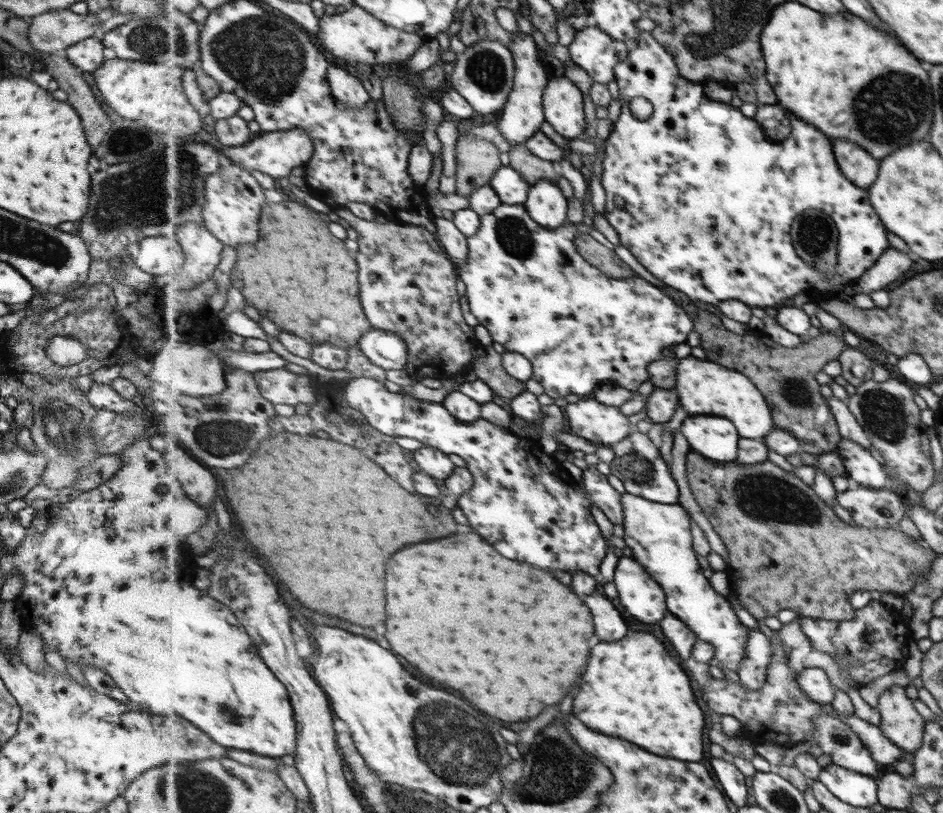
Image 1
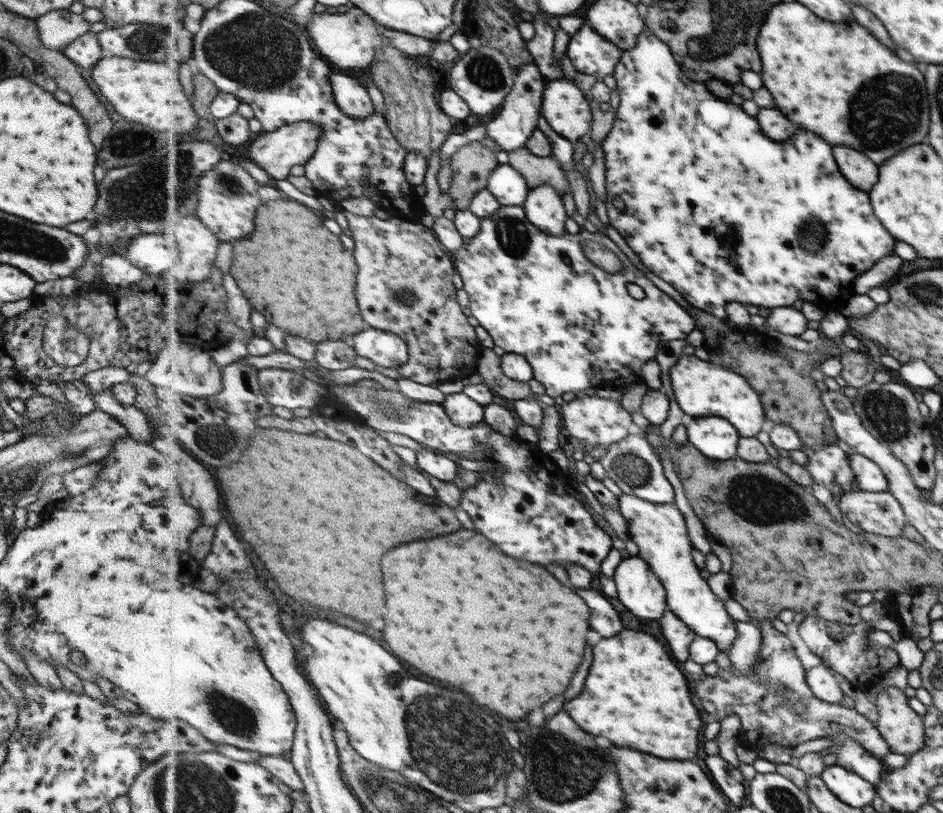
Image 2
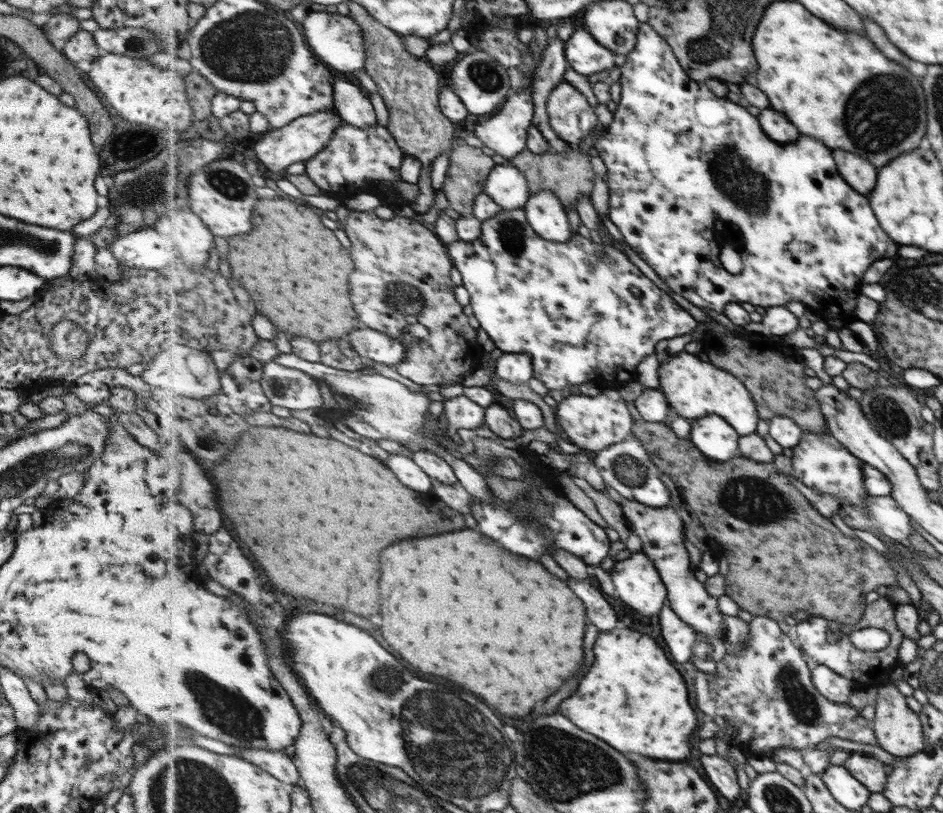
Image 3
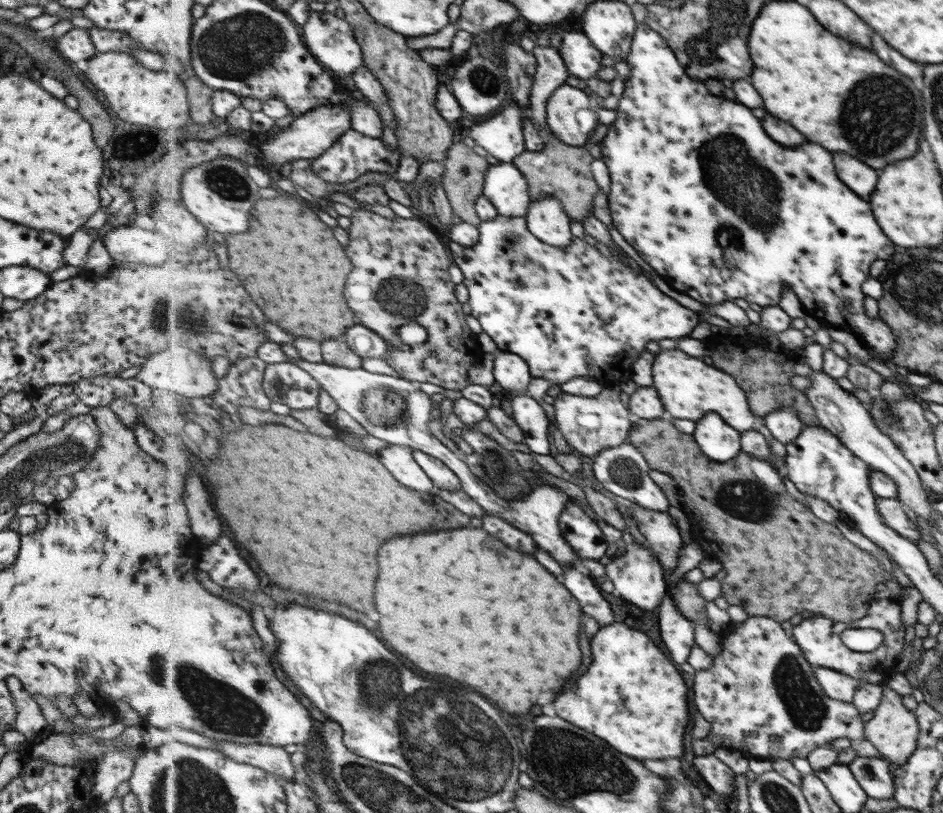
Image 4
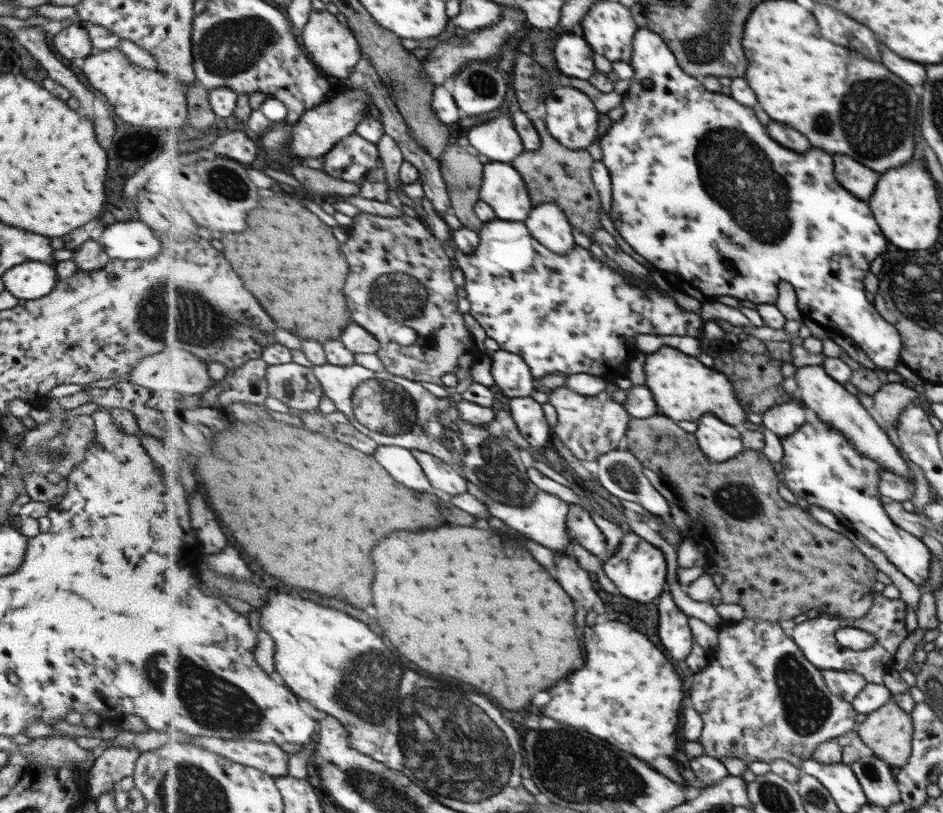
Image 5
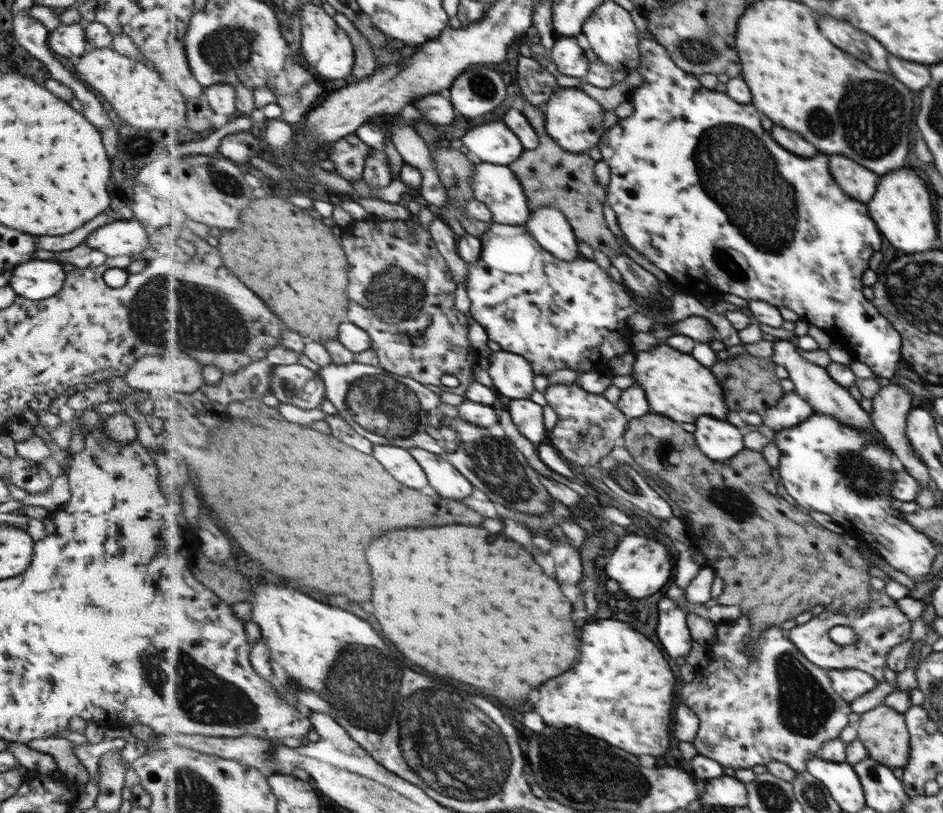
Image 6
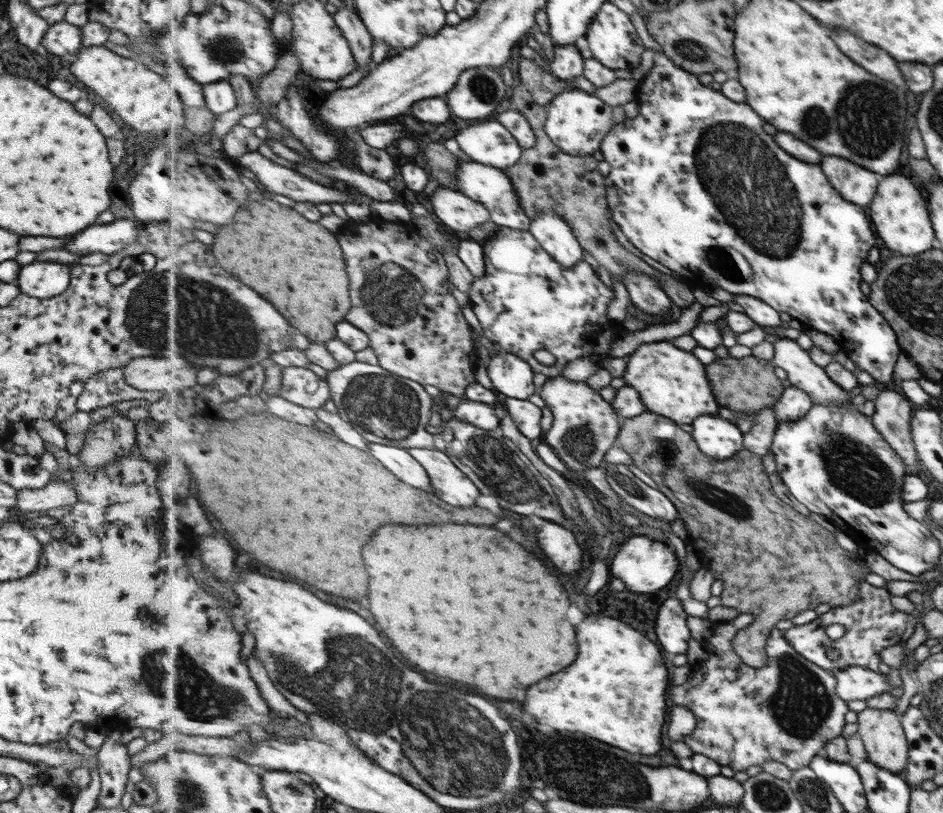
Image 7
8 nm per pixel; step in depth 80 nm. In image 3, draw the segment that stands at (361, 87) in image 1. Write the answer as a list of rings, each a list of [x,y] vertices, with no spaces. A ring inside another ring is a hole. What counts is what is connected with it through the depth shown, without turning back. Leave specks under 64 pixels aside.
[[[349,78],[335,79],[335,110],[342,120],[359,128],[366,129],[377,122],[375,107],[369,95]]]

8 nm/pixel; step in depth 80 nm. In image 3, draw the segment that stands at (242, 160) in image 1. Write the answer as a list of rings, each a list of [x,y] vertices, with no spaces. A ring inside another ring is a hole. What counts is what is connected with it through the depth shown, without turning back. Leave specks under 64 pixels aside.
[[[328,110],[327,112],[318,112],[314,115],[307,115],[295,119],[293,123],[287,124],[286,127],[274,129],[266,132],[264,137],[258,140],[254,145],[256,158],[261,169],[270,177],[271,181],[285,177],[285,170],[295,164],[313,160],[323,149],[327,148],[331,137],[342,126],[342,117],[337,111]]]

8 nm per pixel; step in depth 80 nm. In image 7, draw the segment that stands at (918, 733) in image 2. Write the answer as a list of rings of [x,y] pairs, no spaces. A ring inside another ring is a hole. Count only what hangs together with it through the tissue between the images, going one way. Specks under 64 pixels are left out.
[[[865,708],[856,718],[857,735],[866,752],[866,760],[892,773],[905,768],[909,742],[893,711]]]

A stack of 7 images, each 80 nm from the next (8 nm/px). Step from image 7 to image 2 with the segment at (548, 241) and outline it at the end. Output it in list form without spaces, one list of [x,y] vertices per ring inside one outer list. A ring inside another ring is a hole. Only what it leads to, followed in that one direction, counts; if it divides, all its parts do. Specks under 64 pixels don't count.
[[[553,186],[531,189],[524,208],[528,220],[543,232],[561,236],[565,231],[567,210],[562,196]]]

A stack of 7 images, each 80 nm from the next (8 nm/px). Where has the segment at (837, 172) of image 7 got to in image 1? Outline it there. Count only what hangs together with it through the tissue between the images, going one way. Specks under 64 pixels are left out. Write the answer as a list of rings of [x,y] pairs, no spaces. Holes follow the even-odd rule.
[[[835,140],[835,160],[839,160],[842,172],[851,184],[859,185],[859,188],[869,188],[871,182],[874,184],[877,160],[873,160],[861,146],[847,140]]]

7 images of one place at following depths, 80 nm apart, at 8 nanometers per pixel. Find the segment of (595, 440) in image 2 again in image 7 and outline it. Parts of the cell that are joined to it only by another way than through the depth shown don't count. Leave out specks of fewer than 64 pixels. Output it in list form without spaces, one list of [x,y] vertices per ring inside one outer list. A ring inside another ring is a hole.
[[[562,375],[548,378],[538,394],[555,417],[553,426],[543,436],[544,442],[571,471],[586,480],[582,474],[599,468],[605,462],[609,448],[617,444],[624,418],[586,382],[567,380]]]

